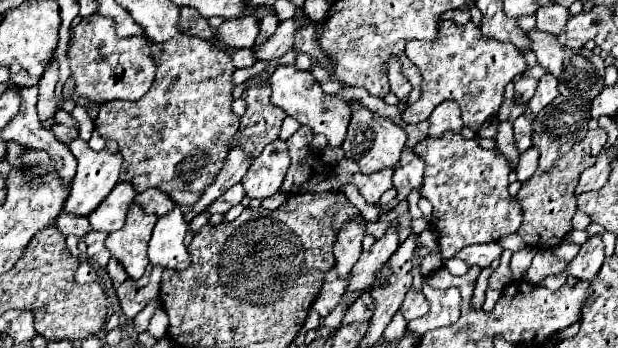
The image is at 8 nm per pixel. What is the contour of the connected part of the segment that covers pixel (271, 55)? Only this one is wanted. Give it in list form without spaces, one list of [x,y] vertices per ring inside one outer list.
[[[289,18],[279,22],[277,32],[259,48],[253,48],[255,58],[263,58],[263,60],[275,60],[279,56],[283,56],[285,52],[293,50],[293,42],[295,42],[295,34],[297,30],[303,28],[303,22],[299,22],[297,18]]]

